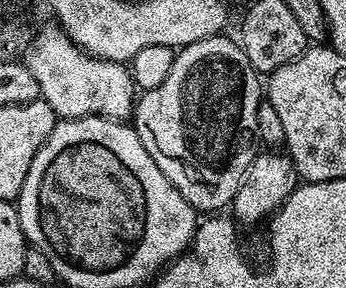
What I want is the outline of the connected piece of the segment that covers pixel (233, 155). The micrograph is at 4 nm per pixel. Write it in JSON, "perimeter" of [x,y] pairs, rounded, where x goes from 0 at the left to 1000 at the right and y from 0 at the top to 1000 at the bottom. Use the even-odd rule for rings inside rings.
{"perimeter":[[[633,122],[529,156],[506,181],[497,247],[486,247],[474,288],[448,309],[419,313],[396,340],[382,431],[451,580],[474,594],[509,663],[543,691],[564,733],[642,733],[650,712],[656,722],[673,701],[734,549],[746,490],[740,385],[749,361],[749,253],[723,229],[685,139],[662,142],[653,122]]]}

